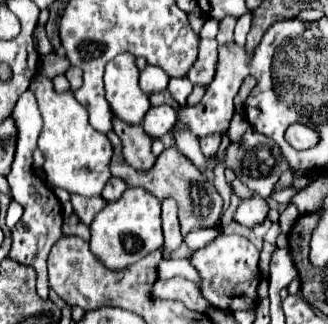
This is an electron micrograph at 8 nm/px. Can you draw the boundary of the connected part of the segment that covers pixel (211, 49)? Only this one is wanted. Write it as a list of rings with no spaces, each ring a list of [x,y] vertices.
[[[200,40],[200,54],[194,62],[192,70],[188,72],[188,80],[192,84],[208,88],[216,74],[216,60],[218,60],[218,42],[216,40]]]

